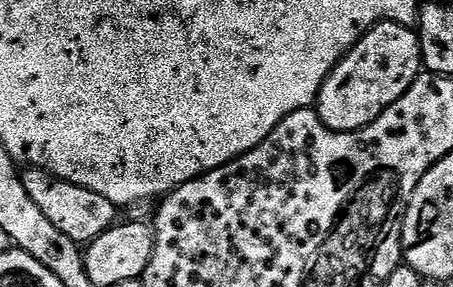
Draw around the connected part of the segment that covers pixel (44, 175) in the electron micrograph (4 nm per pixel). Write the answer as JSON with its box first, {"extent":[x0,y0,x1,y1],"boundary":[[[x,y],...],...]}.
{"extent":[20,168,118,244],"boundary":[[[28,168],[20,175],[30,200],[38,204],[39,210],[46,215],[46,220],[58,228],[58,232],[70,236],[70,240],[87,244],[98,236],[105,234],[111,226],[117,225],[118,207],[106,196],[98,196],[98,192],[90,192],[90,188],[82,188],[78,184],[70,184],[61,178],[55,178],[50,172]]]}

